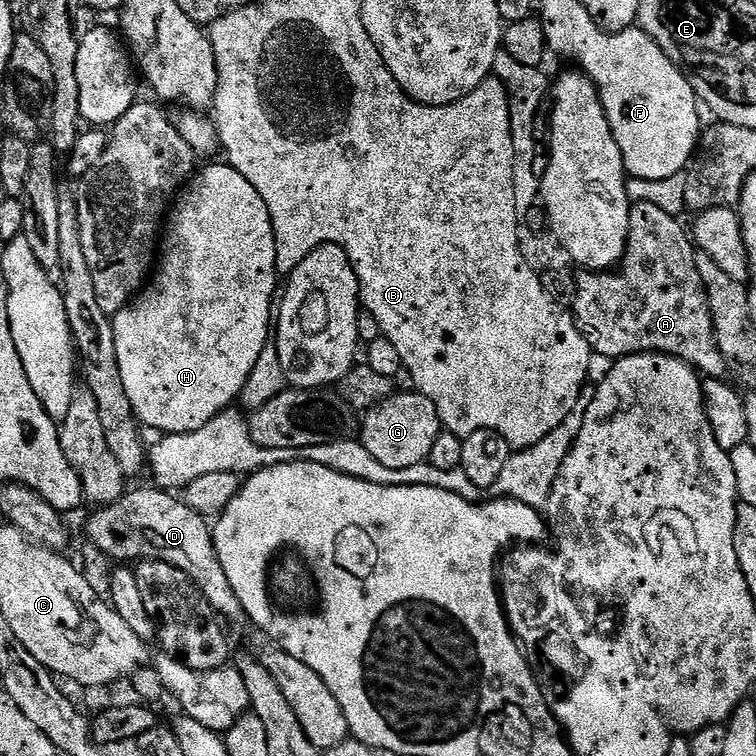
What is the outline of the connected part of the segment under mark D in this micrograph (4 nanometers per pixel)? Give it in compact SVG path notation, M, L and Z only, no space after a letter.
M149 486L125 491L124 495L113 502L95 509L96 512L88 520L88 540L104 556L109 556L116 562L139 562L145 560L161 560L174 566L184 573L187 579L200 585L201 589L224 588L228 579L226 574L218 570L216 563L216 547L212 541L213 529L205 517L185 504L179 495L171 491Z

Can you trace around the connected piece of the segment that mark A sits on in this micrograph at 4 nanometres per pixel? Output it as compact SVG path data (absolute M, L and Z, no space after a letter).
M650 202L631 205L628 245L624 259L615 270L607 272L581 271L575 277L576 290L571 297L570 311L576 318L580 332L590 342L593 352L613 358L633 356L643 352L661 352L678 358L696 369L704 378L724 378L729 375L730 365L724 359L714 334L714 322L708 305L708 295L698 274L697 249L689 233L677 217L666 214Z

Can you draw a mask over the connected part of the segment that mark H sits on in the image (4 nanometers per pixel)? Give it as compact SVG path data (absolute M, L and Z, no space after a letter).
M221 162L221 164L208 164L203 168L204 165L184 185L167 213L166 223L162 228L162 243L158 248L159 264L154 275L144 285L133 303L127 304L118 315L111 317L114 350L118 350L118 370L122 370L122 382L126 386L126 394L130 397L130 406L134 406L137 421L145 429L153 428L156 434L193 432L206 426L210 418L214 418L225 408L233 407L244 388L246 378L250 378L250 370L254 370L254 362L258 362L258 354L262 354L262 350L270 342L270 333L274 328L272 295L276 292L276 279L278 279L276 239L272 229L272 219L266 210L266 202L262 202L258 190L254 190L254 186L250 186L250 182L246 182L246 178L242 178L242 174L238 174L238 170L234 170L231 164Z

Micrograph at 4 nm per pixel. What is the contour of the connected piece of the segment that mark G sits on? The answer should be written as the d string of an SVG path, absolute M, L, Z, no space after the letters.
M415 390L397 391L378 406L363 413L358 439L366 446L366 450L370 450L370 454L374 454L374 458L378 458L382 466L407 472L410 466L427 461L430 449L434 446L434 438L438 438L441 430L438 410L434 410L434 402L430 402L430 398Z

